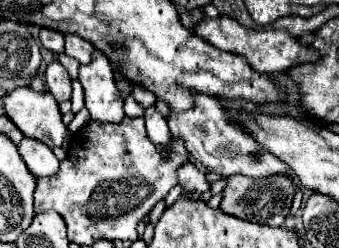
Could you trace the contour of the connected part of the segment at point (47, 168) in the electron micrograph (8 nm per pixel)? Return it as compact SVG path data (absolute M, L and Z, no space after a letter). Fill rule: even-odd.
M24 137L24 141L20 141L18 151L22 155L22 159L26 161L28 169L36 175L36 177L46 177L46 175L54 175L58 171L58 159L56 155L48 149L48 145L36 141L36 139L28 139Z

